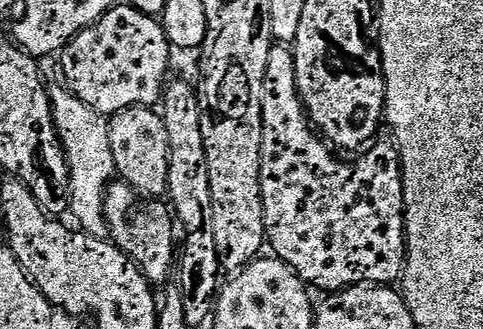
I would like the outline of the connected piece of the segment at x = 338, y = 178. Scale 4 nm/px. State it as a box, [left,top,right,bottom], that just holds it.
[261,46,407,294]

